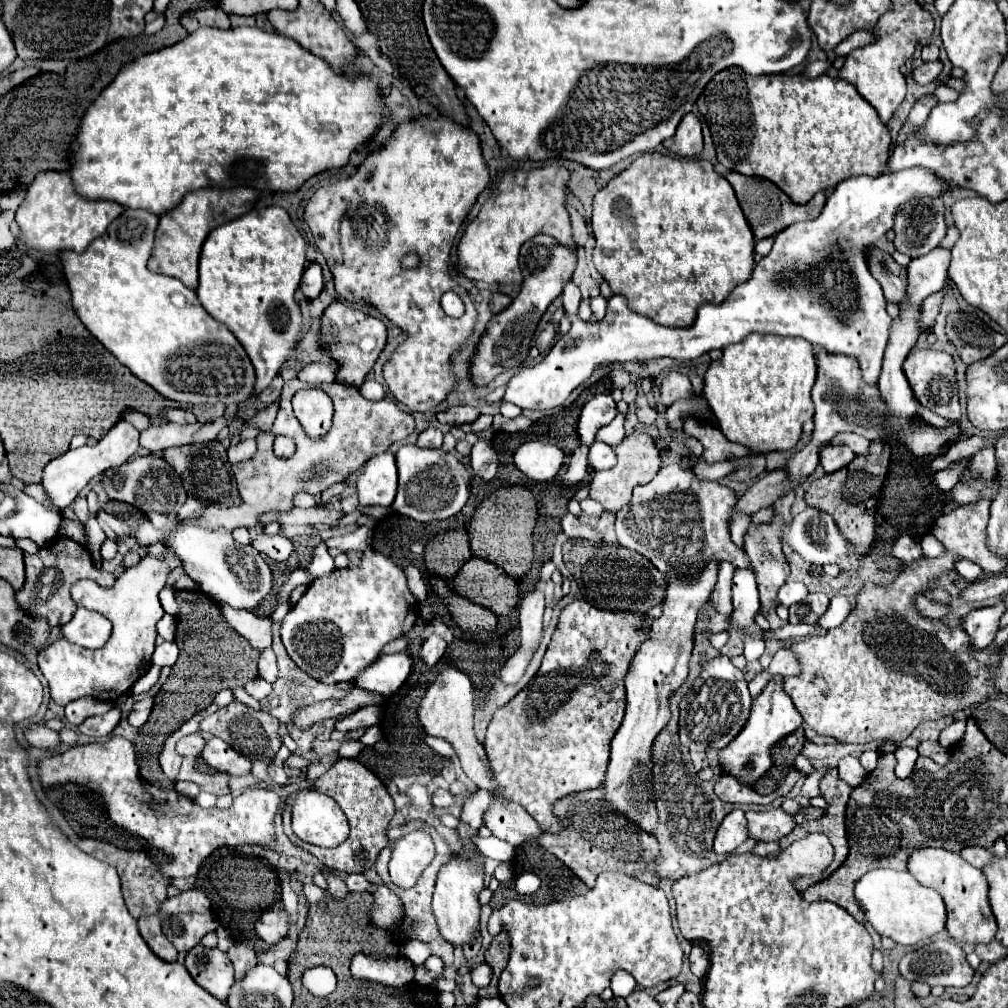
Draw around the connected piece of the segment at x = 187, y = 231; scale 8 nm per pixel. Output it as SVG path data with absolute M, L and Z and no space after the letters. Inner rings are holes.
M252 187L220 189L220 191L202 189L202 191L188 193L176 209L160 217L160 223L156 229L156 245L152 251L152 259L148 261L148 269L160 275L176 277L186 287L196 289L198 287L198 259L200 259L200 249L202 249L204 239L214 227L248 213L258 201L258 195L260 193Z

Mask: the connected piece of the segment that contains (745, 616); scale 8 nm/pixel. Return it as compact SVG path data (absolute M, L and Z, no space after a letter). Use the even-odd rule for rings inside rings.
M736 569L732 581L732 623L740 629L746 629L754 623L754 615L760 609L758 601L758 583L752 569Z

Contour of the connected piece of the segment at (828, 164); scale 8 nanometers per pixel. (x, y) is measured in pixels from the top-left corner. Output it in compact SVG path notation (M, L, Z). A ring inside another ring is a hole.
M730 67L724 69L720 73L714 75L714 79L704 87L702 95L696 101L700 113L704 115L710 131L712 131L712 139L716 145L716 153L718 153L718 161L730 169L730 171L738 171L742 175L758 175L764 179L770 179L772 183L776 183L792 201L796 203L808 203L820 189L828 189L828 187L836 187L840 181L854 177L854 175L882 175L886 171L886 161L888 161L888 147L890 147L890 131L888 127L878 119L876 111L872 109L872 105L860 97L860 93L844 79L832 79L828 75L820 75L816 79L808 79L804 75L760 75L760 77L752 77L746 75L742 69L738 67Z

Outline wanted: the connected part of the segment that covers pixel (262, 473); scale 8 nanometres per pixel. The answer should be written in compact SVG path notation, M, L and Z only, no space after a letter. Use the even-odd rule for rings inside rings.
M292 379L292 381L286 381L286 383L284 383L282 399L280 399L280 411L278 411L278 417L276 417L276 421L274 421L274 427L272 427L270 431L266 431L266 433L260 431L260 435L256 437L256 441L258 441L258 451L256 451L256 455L252 457L252 461L248 461L248 463L244 463L244 465L232 469L234 475L236 475L236 481L238 481L238 491L240 491L240 497L242 497L242 505L240 505L240 507L230 507L230 509L226 509L226 507L208 507L208 509L204 509L204 513L202 513L198 519L192 519L192 521L198 521L200 525L206 525L206 527L220 527L220 525L222 525L222 527L228 529L228 531L232 531L232 529L236 529L236 527L248 527L248 529L250 529L250 527L256 527L256 525L260 525L260 523L258 523L258 515L260 515L260 513L264 513L264 511L288 511L288 509L292 509L292 495L294 495L294 493L306 491L306 493L310 493L310 495L316 495L316 493L326 491L326 489L332 487L334 483L346 481L346 477L352 475L352 473L356 473L356 471L360 469L360 465L362 465L368 457L372 457L372 455L376 455L376 453L382 453L382 451L388 451L392 443L406 439L406 437L414 431L414 417L412 417L410 413L402 411L402 407L400 407L394 399L384 397L382 401L368 401L368 399L364 399L364 397L360 395L360 391L358 391L356 387L334 381L334 383L318 385L318 387L322 387L322 389L332 397L332 401L334 401L334 423L332 423L332 429L330 429L330 433L328 433L324 439L316 439L316 441L314 441L314 439L308 439L308 437L304 435L302 427L298 425L298 419L296 419L296 415L294 415L294 411L292 411L292 405L290 405L290 399L294 397L294 393L296 393L298 389L304 389L304 387L308 387L308 385L302 383L302 381L298 381L298 379ZM278 435L286 435L286 437L290 437L290 439L296 441L296 453L294 453L294 457L290 457L290 459L280 459L280 457L274 455L272 443L274 443L274 439L276 439Z

